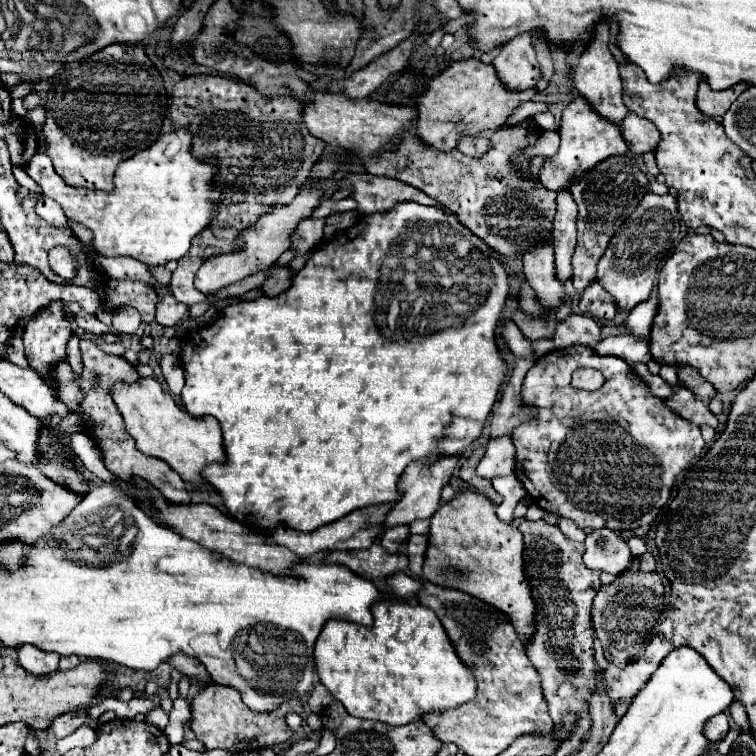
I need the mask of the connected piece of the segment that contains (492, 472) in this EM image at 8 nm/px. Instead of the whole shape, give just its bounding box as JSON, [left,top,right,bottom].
[478,436,514,478]

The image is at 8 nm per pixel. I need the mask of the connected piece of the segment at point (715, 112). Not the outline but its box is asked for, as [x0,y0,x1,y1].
[696,82,748,118]

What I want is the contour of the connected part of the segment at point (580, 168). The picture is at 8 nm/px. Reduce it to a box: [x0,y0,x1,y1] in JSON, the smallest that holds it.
[538,94,628,192]

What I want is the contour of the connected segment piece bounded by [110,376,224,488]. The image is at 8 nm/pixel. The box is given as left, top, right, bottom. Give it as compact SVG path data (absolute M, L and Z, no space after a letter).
M138 378L132 384L116 382L110 388L110 394L124 418L128 434L136 440L136 448L148 456L164 460L172 470L180 474L182 480L190 482L192 486L200 486L200 472L204 466L224 460L222 430L216 418L194 418L182 410L166 390L162 390L156 378Z

